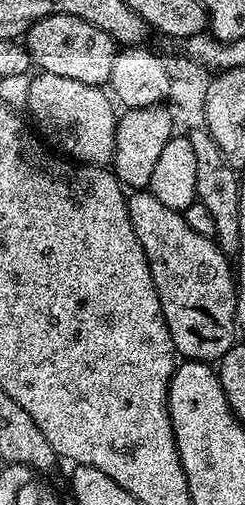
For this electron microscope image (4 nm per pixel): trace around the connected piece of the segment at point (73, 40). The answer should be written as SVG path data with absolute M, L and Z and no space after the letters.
M48 16L32 25L26 33L26 52L39 71L62 74L74 82L104 86L111 81L118 45L110 34L98 30L90 22L73 16Z

